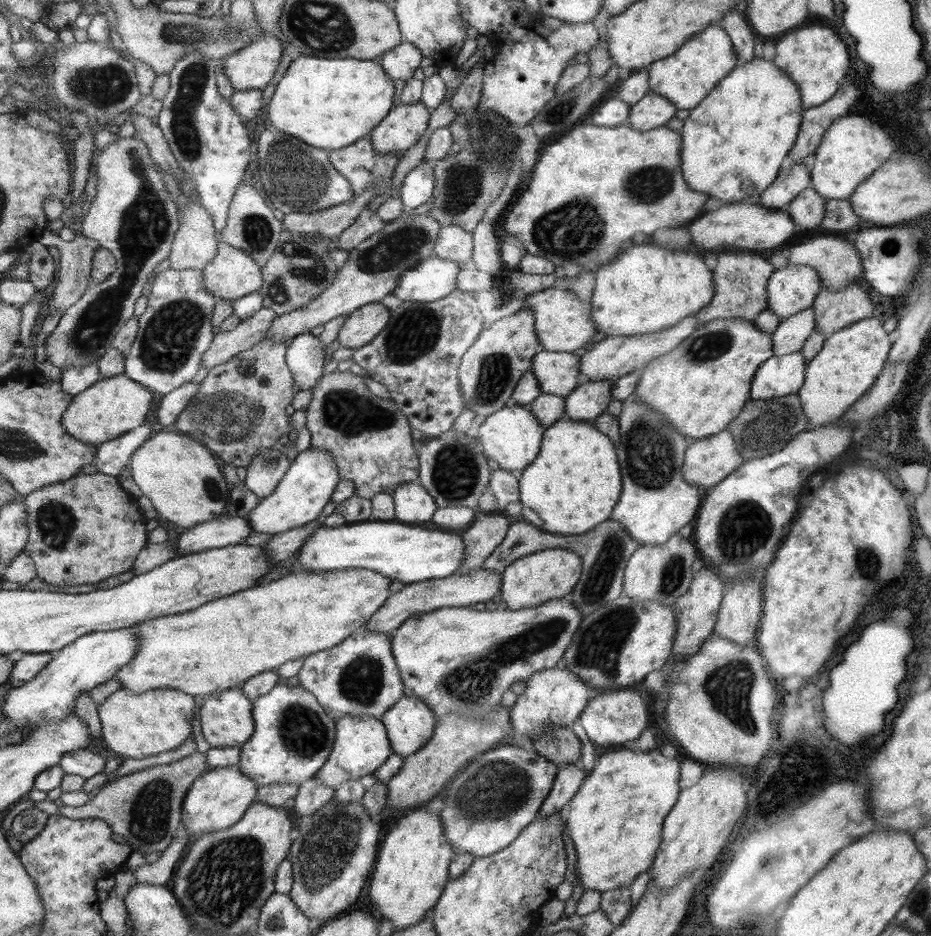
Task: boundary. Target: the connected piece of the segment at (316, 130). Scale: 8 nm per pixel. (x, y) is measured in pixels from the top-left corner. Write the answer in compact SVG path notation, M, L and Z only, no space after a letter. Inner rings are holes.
M300 56L275 88L268 104L268 126L318 149L342 149L368 136L386 118L393 98L394 81L377 60Z

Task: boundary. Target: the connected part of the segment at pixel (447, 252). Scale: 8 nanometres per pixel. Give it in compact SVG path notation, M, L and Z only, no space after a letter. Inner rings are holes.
M444 226L438 233L433 255L467 266L473 255L473 235L459 226Z

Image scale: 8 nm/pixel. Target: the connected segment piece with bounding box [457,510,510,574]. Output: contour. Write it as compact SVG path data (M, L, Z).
M477 511L474 522L464 532L465 557L459 574L478 570L507 536L510 522L503 513Z

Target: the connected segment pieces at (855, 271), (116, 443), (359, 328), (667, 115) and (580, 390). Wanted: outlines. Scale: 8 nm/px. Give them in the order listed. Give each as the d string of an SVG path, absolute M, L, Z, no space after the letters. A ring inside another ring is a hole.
M818 236L818 238L812 238L808 242L802 242L798 246L792 246L789 250L788 265L811 266L820 275L821 286L825 286L830 290L844 290L858 277L862 276L864 272L860 255L852 240L838 240L838 238Z
M145 422L118 438L100 444L92 461L98 473L118 477L123 468L130 464L132 453L150 438L150 430L152 424Z
M369 302L347 316L337 334L337 340L344 348L358 349L386 327L390 317L391 310L386 306Z
M648 92L644 98L631 105L626 123L644 133L667 125L677 109L667 98Z
M585 380L565 397L565 416L593 423L610 404L612 380Z

